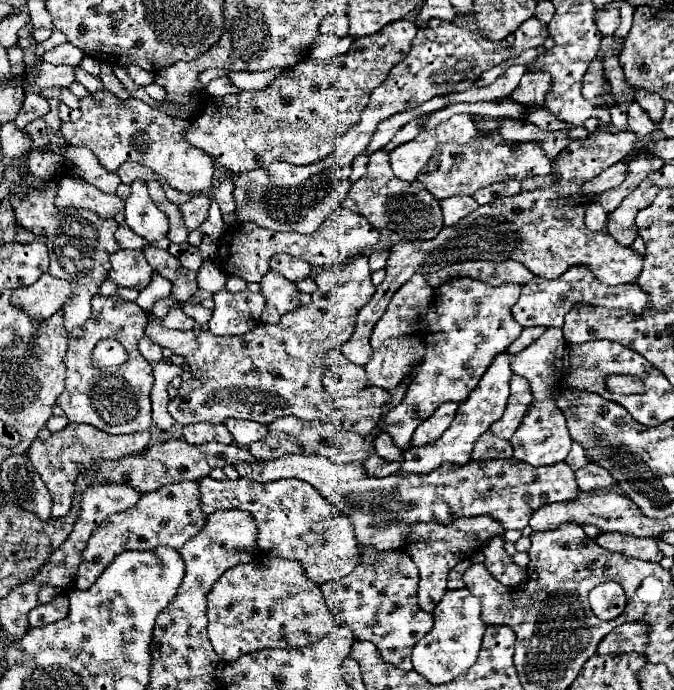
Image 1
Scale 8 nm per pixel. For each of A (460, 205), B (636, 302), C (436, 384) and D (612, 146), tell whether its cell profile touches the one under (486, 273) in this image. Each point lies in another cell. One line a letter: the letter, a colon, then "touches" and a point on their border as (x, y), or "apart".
A: apart
B: touches (528, 281)
C: touches (478, 279)
D: touches (488, 260)

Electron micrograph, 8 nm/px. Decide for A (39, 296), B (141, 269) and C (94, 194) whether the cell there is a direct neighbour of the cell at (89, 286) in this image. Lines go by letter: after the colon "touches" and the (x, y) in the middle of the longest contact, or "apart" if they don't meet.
A: touches (67, 281)
B: touches (110, 264)
C: touches (74, 207)

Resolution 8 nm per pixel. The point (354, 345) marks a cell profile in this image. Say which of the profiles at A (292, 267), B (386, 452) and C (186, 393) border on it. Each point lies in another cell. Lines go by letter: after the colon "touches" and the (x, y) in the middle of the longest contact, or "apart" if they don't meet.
A: apart
B: apart
C: touches (353, 330)

